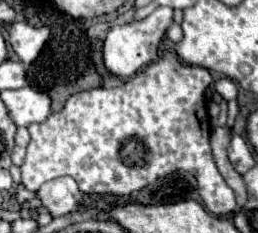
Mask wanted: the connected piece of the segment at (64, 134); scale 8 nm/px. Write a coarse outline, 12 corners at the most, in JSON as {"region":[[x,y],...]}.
{"region":[[164,49],[120,87],[30,125],[22,183],[70,175],[128,197],[188,171],[234,211],[212,159],[210,71]]}

